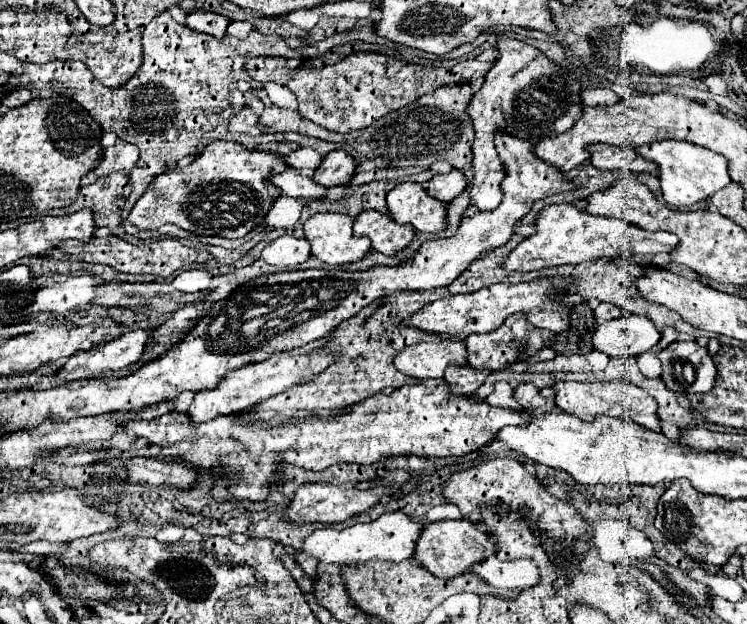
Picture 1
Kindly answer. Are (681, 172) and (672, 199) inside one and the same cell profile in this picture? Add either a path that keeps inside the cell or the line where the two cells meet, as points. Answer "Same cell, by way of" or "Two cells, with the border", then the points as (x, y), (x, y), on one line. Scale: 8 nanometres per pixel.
Same cell, by way of (672, 186)

